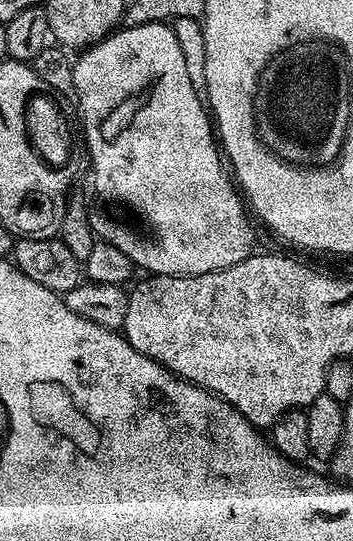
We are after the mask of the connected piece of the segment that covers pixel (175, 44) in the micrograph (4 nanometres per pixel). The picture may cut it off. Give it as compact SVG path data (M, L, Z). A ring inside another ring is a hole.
M167 22L123 26L98 44L92 44L90 48L80 51L78 56L74 61L73 86L79 112L83 115L83 132L87 135L87 148L91 151L91 172L95 175L95 188L107 200L128 204L137 215L143 216L144 222L151 227L151 237L143 241L137 233L122 228L117 221L107 220L103 224L103 232L101 228L102 239L117 246L117 250L125 250L125 254L129 254L136 269L143 271L144 268L144 273L156 276L200 276L225 270L229 266L237 266L237 262L245 262L245 258L249 258L256 251L255 232L251 229L252 221L249 219L248 209L238 187L233 183L228 169L224 167L225 160L221 155L221 149L218 143L213 142L213 121L205 107L204 97L199 96L197 90L193 90L193 82L189 82L189 73L185 70L185 57L181 54L181 42L174 27Z

